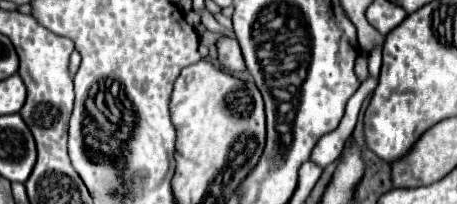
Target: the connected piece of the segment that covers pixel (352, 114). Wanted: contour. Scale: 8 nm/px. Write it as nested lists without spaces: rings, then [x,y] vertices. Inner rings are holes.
[[[368,76],[368,78],[362,82],[362,86],[356,90],[356,94],[348,100],[346,114],[344,114],[340,126],[338,126],[334,132],[322,136],[322,138],[318,140],[318,144],[314,146],[314,150],[312,150],[312,154],[310,154],[310,160],[312,160],[314,164],[318,164],[320,168],[326,168],[326,166],[332,164],[334,160],[338,160],[338,156],[340,156],[340,152],[342,152],[342,148],[344,148],[346,138],[352,136],[352,130],[354,130],[356,120],[358,120],[360,106],[362,106],[362,102],[374,92],[376,84],[378,84],[378,80],[376,80],[374,76]]]

